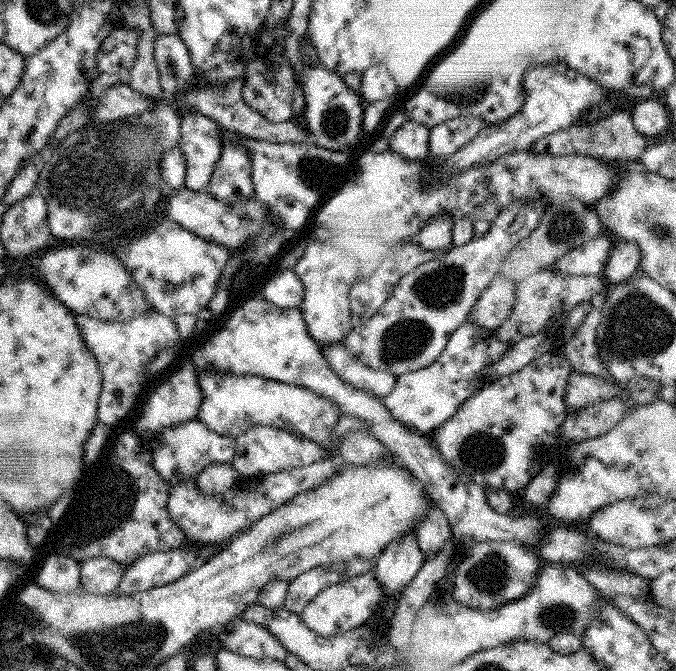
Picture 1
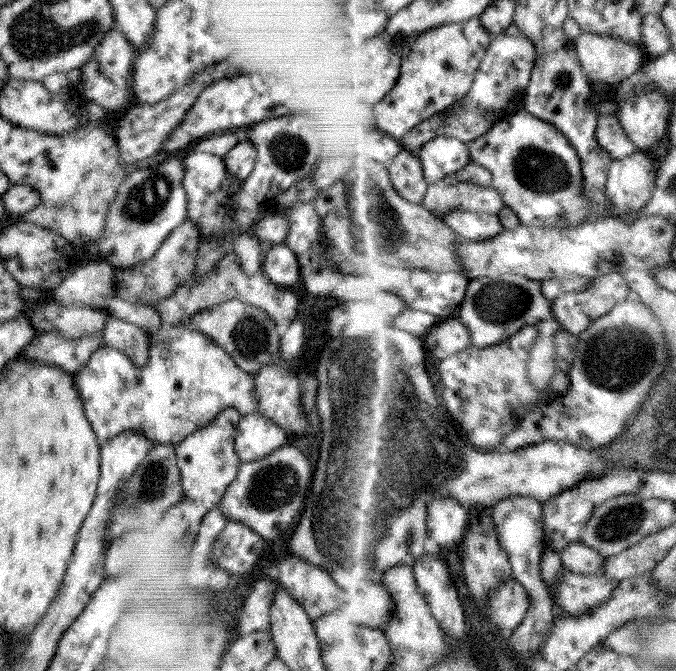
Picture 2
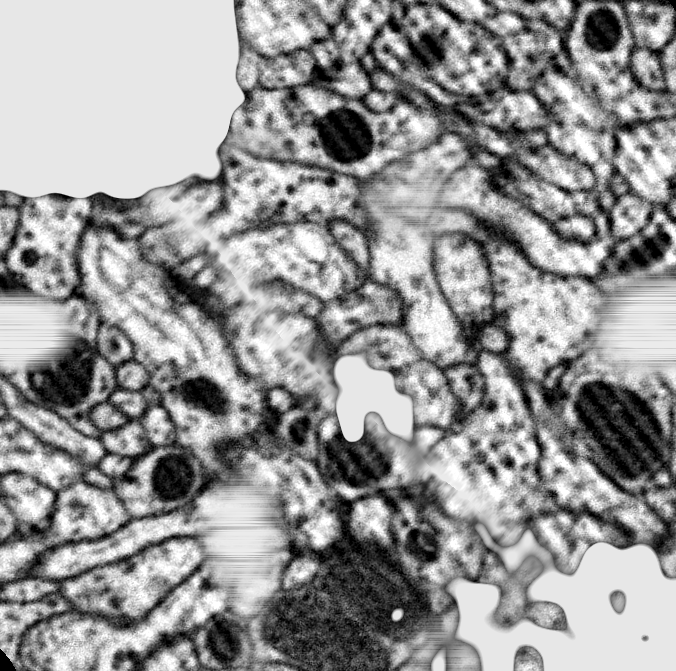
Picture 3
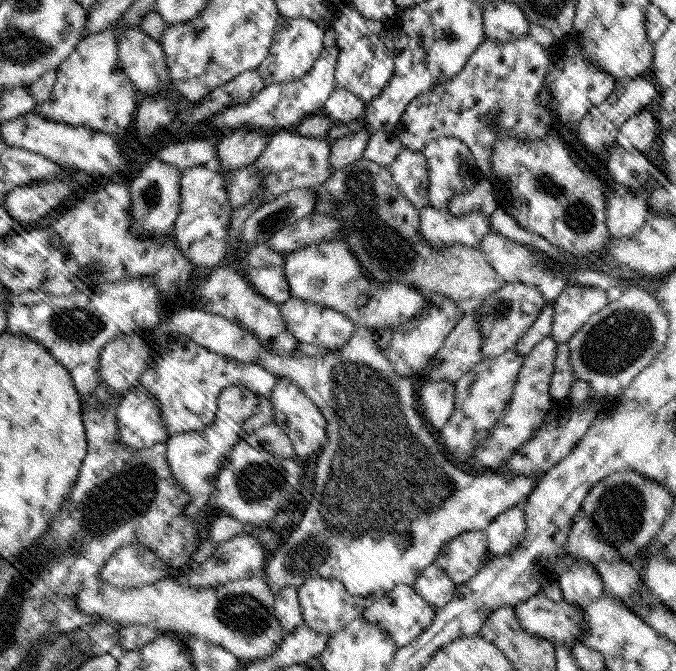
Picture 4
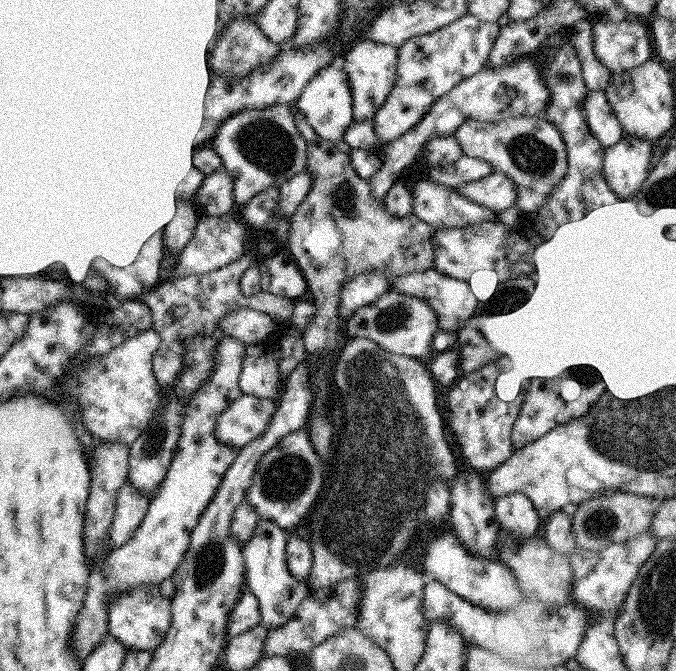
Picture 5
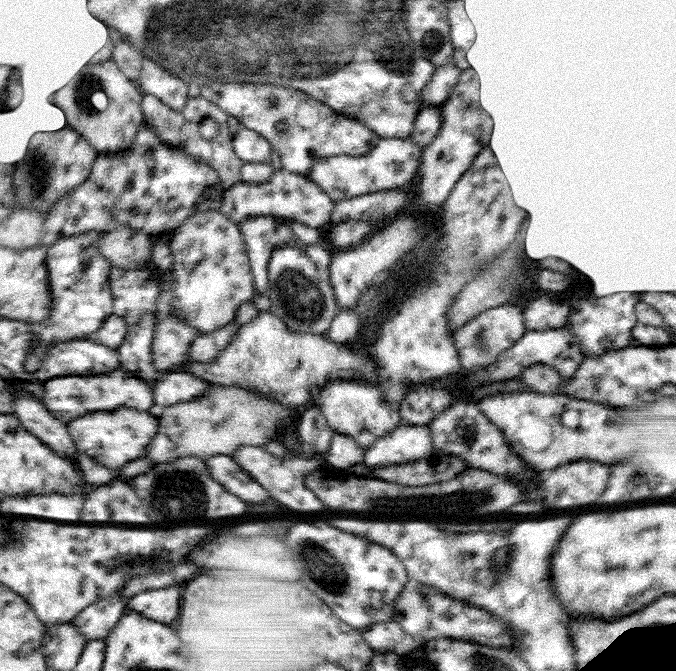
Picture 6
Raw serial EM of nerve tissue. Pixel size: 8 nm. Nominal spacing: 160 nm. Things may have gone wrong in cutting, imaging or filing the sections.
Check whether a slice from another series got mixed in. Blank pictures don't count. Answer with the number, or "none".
none

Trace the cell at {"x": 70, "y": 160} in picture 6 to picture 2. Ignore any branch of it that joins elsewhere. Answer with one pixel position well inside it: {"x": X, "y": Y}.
{"x": 631, "y": 180}

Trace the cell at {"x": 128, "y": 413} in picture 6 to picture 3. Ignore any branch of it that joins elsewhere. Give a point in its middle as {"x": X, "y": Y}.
{"x": 129, "y": 439}

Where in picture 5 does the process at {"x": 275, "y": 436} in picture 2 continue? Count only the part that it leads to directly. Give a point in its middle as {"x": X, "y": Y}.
{"x": 248, "y": 417}

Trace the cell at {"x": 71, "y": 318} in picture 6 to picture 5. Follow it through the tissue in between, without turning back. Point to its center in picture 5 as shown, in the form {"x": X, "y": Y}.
{"x": 530, "y": 150}

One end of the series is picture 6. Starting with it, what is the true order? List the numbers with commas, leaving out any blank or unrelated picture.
6, 5, 2, 4, 1, 3

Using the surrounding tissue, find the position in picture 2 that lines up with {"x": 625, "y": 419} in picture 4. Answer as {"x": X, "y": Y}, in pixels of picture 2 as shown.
{"x": 640, "y": 439}

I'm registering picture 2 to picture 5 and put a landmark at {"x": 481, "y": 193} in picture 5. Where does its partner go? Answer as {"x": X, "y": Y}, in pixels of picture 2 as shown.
{"x": 476, "y": 193}

